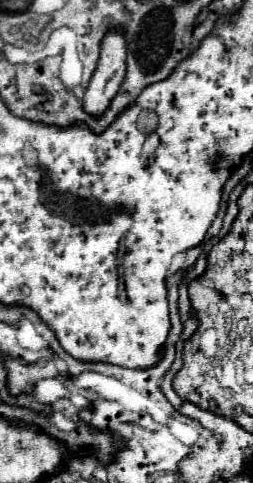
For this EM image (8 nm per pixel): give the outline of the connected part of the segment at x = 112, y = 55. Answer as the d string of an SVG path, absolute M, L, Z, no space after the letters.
M111 29L103 37L97 69L89 81L89 87L83 97L83 109L91 115L101 115L111 99L117 95L119 85L125 79L125 59L127 59L127 41L123 31Z

